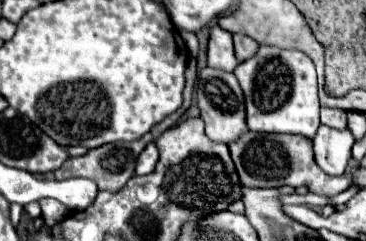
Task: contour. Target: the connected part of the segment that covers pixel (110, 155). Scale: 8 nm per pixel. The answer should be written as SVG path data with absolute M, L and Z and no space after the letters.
M194 58L188 60L186 64L186 86L184 86L184 102L182 106L170 114L170 118L164 118L158 126L154 126L150 132L146 132L142 138L134 140L134 142L114 142L114 144L106 144L106 146L100 146L100 148L94 148L90 150L88 154L80 156L80 158L68 158L60 168L54 171L55 178L57 180L64 180L64 178L74 178L74 176L84 176L84 178L90 178L90 180L96 180L96 186L100 190L108 190L108 192L118 192L132 176L134 176L134 166L136 166L136 160L140 156L140 152L150 144L154 142L164 130L168 130L170 126L174 126L180 116L188 110L190 106L190 98L192 98L192 86L194 86L194 80L196 80L196 62Z

